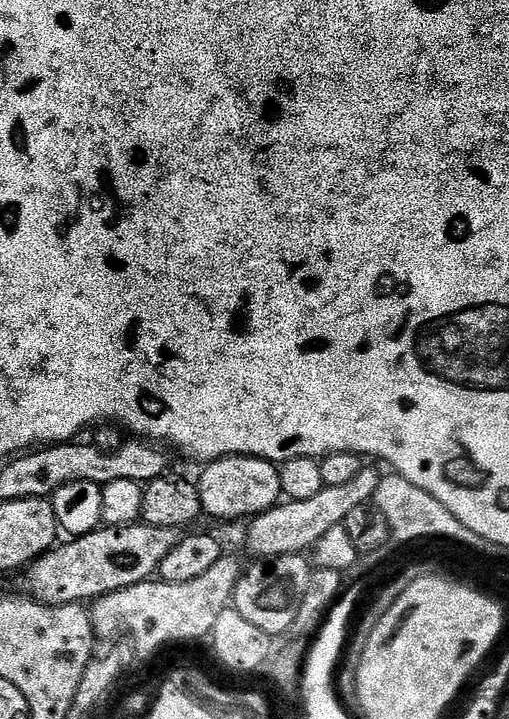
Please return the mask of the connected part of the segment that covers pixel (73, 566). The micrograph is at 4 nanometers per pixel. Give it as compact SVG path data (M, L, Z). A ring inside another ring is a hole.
M143 522L127 524L121 528L109 528L101 526L95 532L69 539L68 544L61 543L53 547L52 551L41 556L35 561L32 572L32 584L36 587L35 595L42 604L84 604L95 602L102 596L109 596L123 588L129 588L135 584L143 584L155 577L160 571L162 558L178 546L182 539L181 529L159 528Z

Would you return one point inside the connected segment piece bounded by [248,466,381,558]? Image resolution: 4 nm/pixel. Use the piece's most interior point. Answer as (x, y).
(288, 529)

